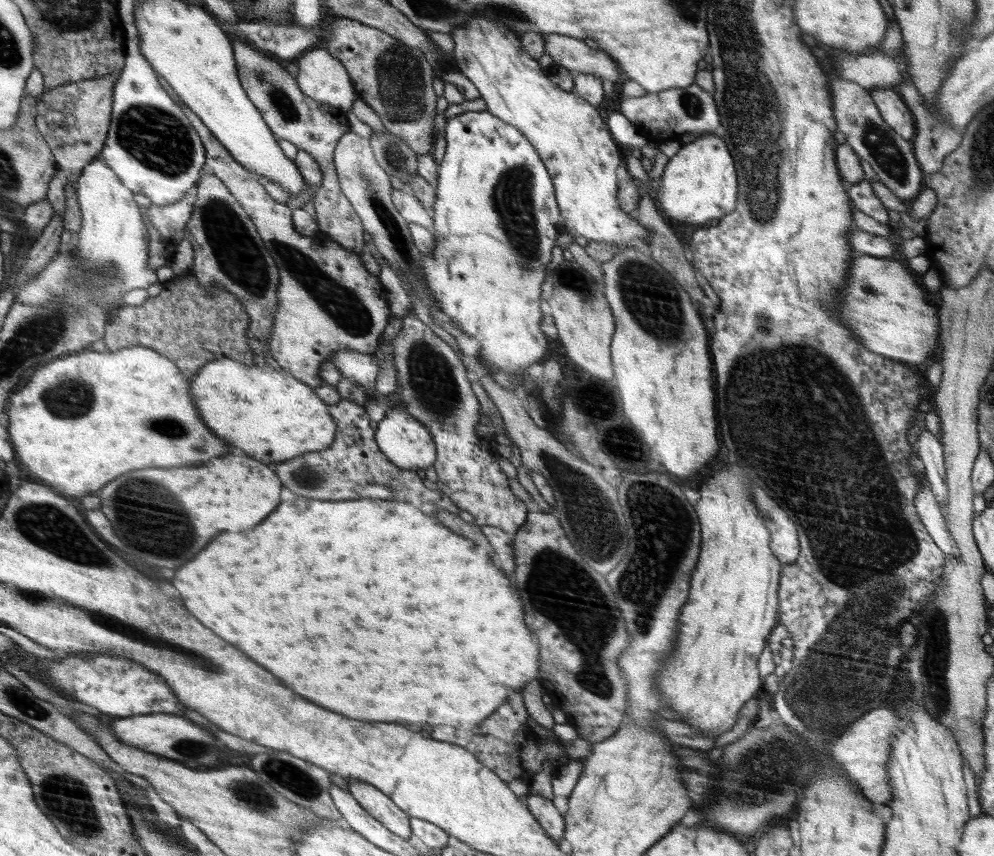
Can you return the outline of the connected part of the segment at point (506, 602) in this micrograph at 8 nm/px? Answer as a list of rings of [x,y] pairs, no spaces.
[[[298,498],[294,502],[282,502],[282,508],[266,520],[266,524],[258,524],[248,532],[226,532],[202,552],[202,556],[194,556],[190,564],[184,564],[176,576],[172,578],[172,586],[180,592],[186,608],[190,608],[192,616],[198,616],[206,628],[218,632],[222,640],[236,644],[242,648],[246,656],[270,668],[274,676],[278,676],[284,684],[290,684],[294,692],[314,700],[314,704],[322,704],[322,708],[330,708],[332,712],[342,712],[342,716],[350,716],[354,720],[368,722],[414,722],[414,724],[430,724],[432,728],[440,724],[450,724],[460,733],[471,733],[480,725],[478,720],[489,719],[504,700],[514,692],[520,692],[526,682],[539,674],[540,654],[538,654],[538,638],[532,636],[524,624],[524,612],[520,600],[514,596],[514,584],[490,562],[488,552],[480,550],[468,538],[462,538],[434,518],[424,516],[418,508],[408,501],[402,500],[308,500]]]

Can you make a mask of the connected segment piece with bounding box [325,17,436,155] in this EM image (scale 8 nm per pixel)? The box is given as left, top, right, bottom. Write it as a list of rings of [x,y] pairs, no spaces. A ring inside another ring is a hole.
[[[333,18],[326,50],[349,71],[357,98],[378,114],[386,130],[399,136],[418,154],[429,154],[434,146],[436,94],[432,90],[434,72],[425,54],[397,37],[353,19]]]

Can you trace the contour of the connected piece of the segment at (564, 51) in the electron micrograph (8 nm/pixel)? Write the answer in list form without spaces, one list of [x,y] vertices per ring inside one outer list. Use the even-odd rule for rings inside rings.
[[[545,35],[545,53],[557,63],[578,73],[591,74],[610,82],[620,82],[621,68],[605,51],[594,50],[582,39],[566,35]]]

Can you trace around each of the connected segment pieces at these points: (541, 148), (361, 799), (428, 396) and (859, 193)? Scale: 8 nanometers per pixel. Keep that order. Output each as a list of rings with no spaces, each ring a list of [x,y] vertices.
[[[484,16],[469,18],[465,25],[454,27],[450,32],[454,41],[453,62],[455,69],[462,72],[473,82],[486,103],[488,112],[501,117],[503,121],[521,129],[521,132],[537,149],[538,156],[544,161],[550,176],[553,177],[554,188],[557,188],[558,205],[561,206],[561,216],[566,222],[566,228],[572,237],[583,237],[588,242],[602,242],[619,248],[641,248],[647,251],[650,236],[644,225],[630,220],[625,210],[619,208],[616,202],[616,168],[620,164],[618,148],[610,138],[610,132],[604,120],[598,116],[596,107],[589,101],[576,95],[573,91],[562,90],[543,73],[539,62],[532,58],[524,49],[521,37],[514,31],[503,28],[501,22],[486,20]]]
[[[348,779],[351,795],[360,806],[387,830],[408,839],[412,834],[412,818],[380,789],[364,781]]]
[[[414,315],[403,320],[391,346],[393,363],[403,386],[403,390],[396,390],[403,399],[398,407],[417,417],[436,442],[437,458],[433,466],[438,476],[438,490],[452,498],[459,509],[472,514],[479,527],[497,526],[515,534],[527,522],[527,505],[510,492],[508,478],[496,462],[497,450],[484,448],[476,434],[481,406],[463,362],[452,347]]]
[[[862,179],[856,184],[851,185],[849,196],[852,200],[853,208],[864,212],[866,216],[870,216],[870,218],[880,222],[880,224],[891,223],[888,209],[882,205],[882,201],[876,196],[869,180]]]

